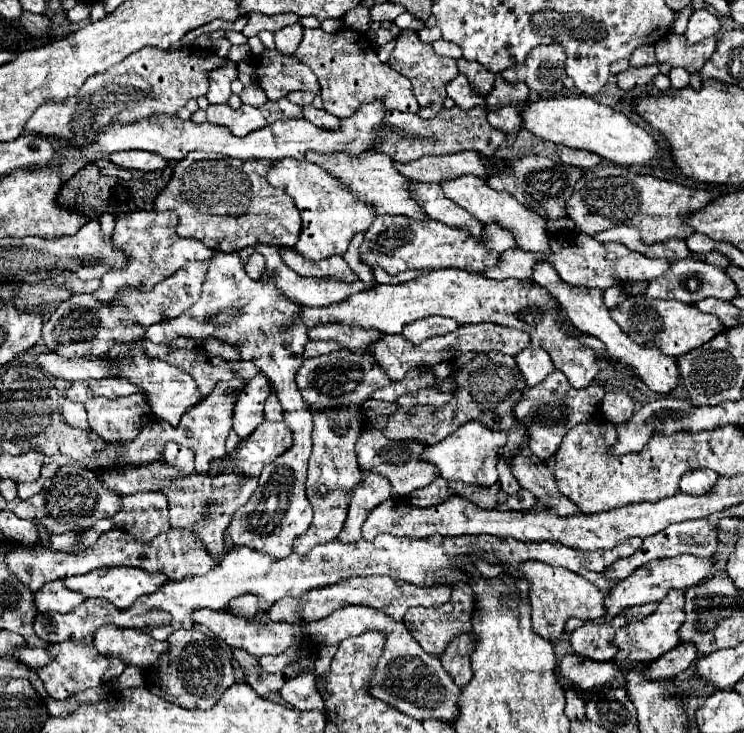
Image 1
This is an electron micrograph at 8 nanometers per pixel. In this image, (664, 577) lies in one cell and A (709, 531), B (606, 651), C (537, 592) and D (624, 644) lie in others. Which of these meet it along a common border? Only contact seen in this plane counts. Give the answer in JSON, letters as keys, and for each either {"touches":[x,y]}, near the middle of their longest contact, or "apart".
{"A":{"touches":[665,558]},"B":{"touches":[623,610]},"C":{"touches":[606,606]},"D":{"touches":[669,590]}}

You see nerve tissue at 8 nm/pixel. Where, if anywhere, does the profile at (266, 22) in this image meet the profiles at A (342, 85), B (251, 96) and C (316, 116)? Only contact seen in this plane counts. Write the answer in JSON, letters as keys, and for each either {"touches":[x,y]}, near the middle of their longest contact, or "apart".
{"A":{"touches":[312,28]},"B":"apart","C":"apart"}

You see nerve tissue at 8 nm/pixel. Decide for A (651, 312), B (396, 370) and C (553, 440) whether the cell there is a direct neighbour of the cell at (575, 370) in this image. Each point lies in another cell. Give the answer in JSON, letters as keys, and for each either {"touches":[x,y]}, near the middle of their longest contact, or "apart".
{"A":"apart","B":{"touches":[502,326]},"C":{"touches":[568,380]}}

